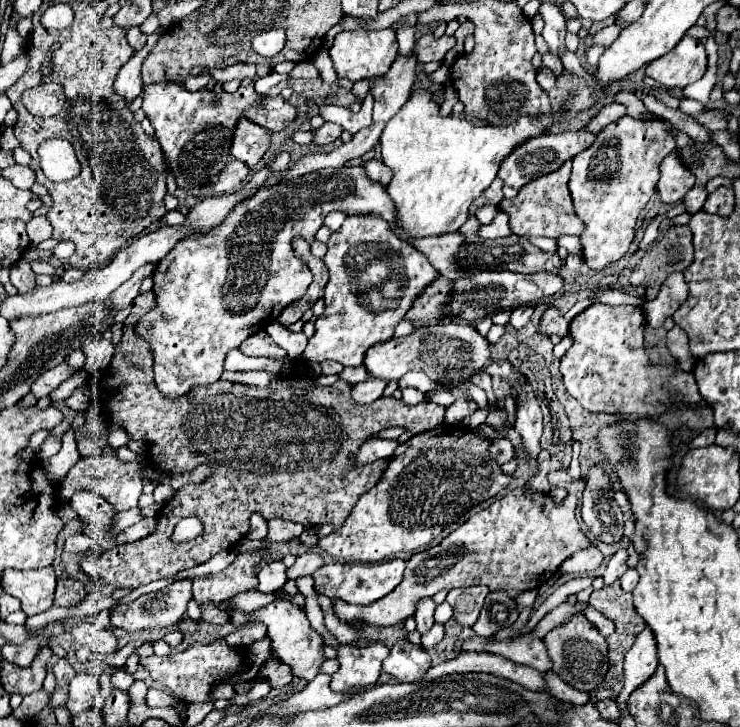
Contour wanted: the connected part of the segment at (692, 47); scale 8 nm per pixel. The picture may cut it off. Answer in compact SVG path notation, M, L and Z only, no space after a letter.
M684 36L674 50L646 66L646 74L666 88L686 88L706 72L706 50L700 42Z

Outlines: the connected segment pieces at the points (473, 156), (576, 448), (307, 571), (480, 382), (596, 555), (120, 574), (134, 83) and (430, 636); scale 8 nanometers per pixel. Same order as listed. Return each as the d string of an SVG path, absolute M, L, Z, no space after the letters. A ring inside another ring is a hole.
M416 90L410 100L402 106L402 110L390 118L386 124L380 146L382 146L382 162L388 166L394 176L386 186L388 196L396 208L396 226L402 234L410 238L426 238L426 236L442 236L448 232L456 232L468 218L468 206L476 200L496 178L498 166L506 154L510 154L524 140L544 134L552 124L552 116L546 118L520 118L514 126L494 128L494 126L476 126L462 118L442 118L438 112L438 104L432 100L430 90Z
M575 441L572 445L572 460L568 467L568 474L574 479L581 478L579 465L580 445L581 444L578 441Z
M306 552L306 554L300 554L300 556L296 558L296 562L286 570L286 576L288 576L290 580L296 580L296 578L300 578L300 576L310 576L310 574L314 574L314 570L320 568L322 564L324 564L324 560L322 560L322 556L320 556L318 552Z
M480 372L480 374L474 374L474 376L472 376L472 382L484 390L489 403L498 407L498 401L493 392L492 384L490 384L490 376L488 376L488 374L484 374L484 372Z
M592 544L586 550L580 550L578 554L572 554L566 562L562 562L560 572L592 572L602 562L602 552Z
M152 292L138 294L132 302L130 316L124 322L124 336L118 342L116 354L108 368L108 380L112 386L112 398L108 402L110 422L126 430L130 438L146 442L148 460L154 468L170 474L188 474L198 464L206 464L212 468L212 474L206 478L206 482L198 486L184 486L180 492L176 492L170 506L160 510L156 530L146 538L130 544L116 544L110 550L100 552L98 558L90 558L90 552L84 554L78 562L80 570L100 580L102 584L116 588L140 588L154 580L172 578L186 568L208 562L214 554L230 550L234 544L246 538L248 518L254 512L262 514L266 520L284 518L290 522L300 522L306 528L318 524L332 524L334 528L340 528L344 524L344 518L348 518L356 498L372 488L372 470L368 470L368 466L352 466L352 458L372 436L372 432L380 432L392 426L404 426L408 430L428 430L440 426L444 420L446 408L434 402L404 406L394 398L378 398L372 404L358 406L350 398L352 388L344 380L336 380L326 388L312 380L310 390L258 390L222 380L208 386L194 386L176 402L166 400L154 386L154 378L150 378L150 366L132 366L132 326L154 304L156 300ZM156 448L160 450L160 454L154 452ZM186 516L200 518L204 522L204 534L186 544L174 544L170 540L170 534L176 522Z
M160 28L156 34L150 34L148 36L148 42L144 44L142 50L138 50L118 72L116 76L116 82L114 82L114 92L120 94L128 104L140 96L144 84L142 84L142 78L140 78L140 66L142 66L142 60L146 58L146 54L154 48L156 40L164 34L164 28Z
M434 624L426 634L422 634L422 648L430 650L444 638L444 624Z

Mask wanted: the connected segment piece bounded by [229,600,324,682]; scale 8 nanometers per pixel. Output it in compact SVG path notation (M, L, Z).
M274 600L268 606L251 613L232 611L229 615L234 624L241 624L249 620L264 622L268 626L268 638L272 640L272 650L278 654L278 658L292 668L294 676L300 676L308 682L314 680L314 676L318 674L318 666L324 660L324 656L320 654L322 638L310 626L302 608L294 606L290 600Z

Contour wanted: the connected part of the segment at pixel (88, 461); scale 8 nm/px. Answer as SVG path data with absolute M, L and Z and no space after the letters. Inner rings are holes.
M116 454L108 456L98 456L98 458L80 458L78 464L68 472L64 482L80 482L84 484L86 490L94 490L100 496L104 496L116 512L130 510L138 506L138 498L142 494L142 476L140 476L142 466L140 464L124 464L116 458Z

